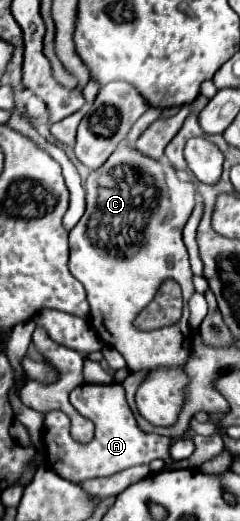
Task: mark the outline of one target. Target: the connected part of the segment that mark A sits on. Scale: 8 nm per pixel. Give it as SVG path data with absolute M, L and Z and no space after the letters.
M120 383L78 385L70 393L70 401L82 417L92 419L96 431L94 431L94 439L90 443L80 445L76 441L72 441L70 421L64 413L50 411L46 414L44 420L44 443L46 443L46 453L48 453L46 459L60 477L78 483L78 481L92 479L92 477L106 477L106 475L124 471L134 465L148 465L156 457L164 459L166 463L172 463L172 459L168 457L170 439L162 437L162 435L154 435L154 433L144 433L138 427L128 403L126 403L124 387Z

